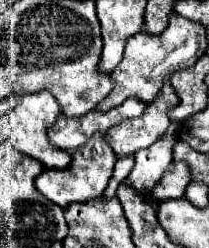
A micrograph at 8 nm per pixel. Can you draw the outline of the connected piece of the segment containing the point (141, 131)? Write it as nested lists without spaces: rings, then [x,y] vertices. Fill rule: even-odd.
[[[165,83],[159,91],[159,95],[145,107],[145,113],[141,117],[135,117],[131,121],[123,121],[115,127],[111,127],[105,133],[105,141],[111,145],[117,157],[135,155],[139,149],[145,149],[159,141],[167,127],[171,125],[167,111],[179,103],[173,87]]]

